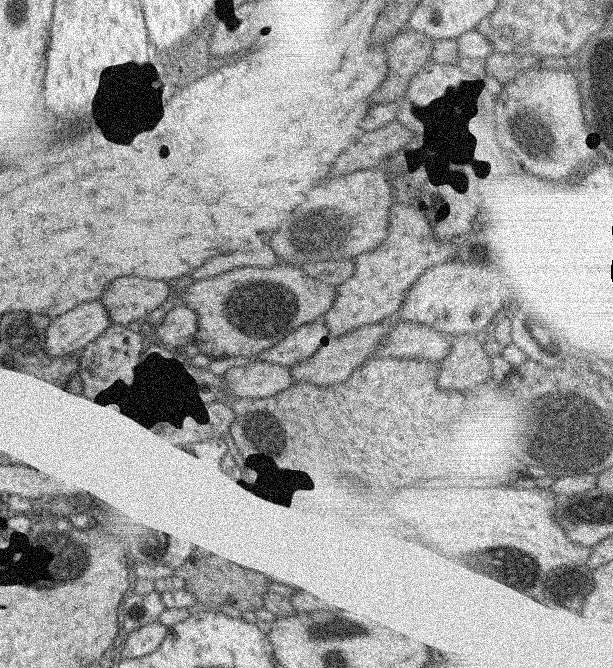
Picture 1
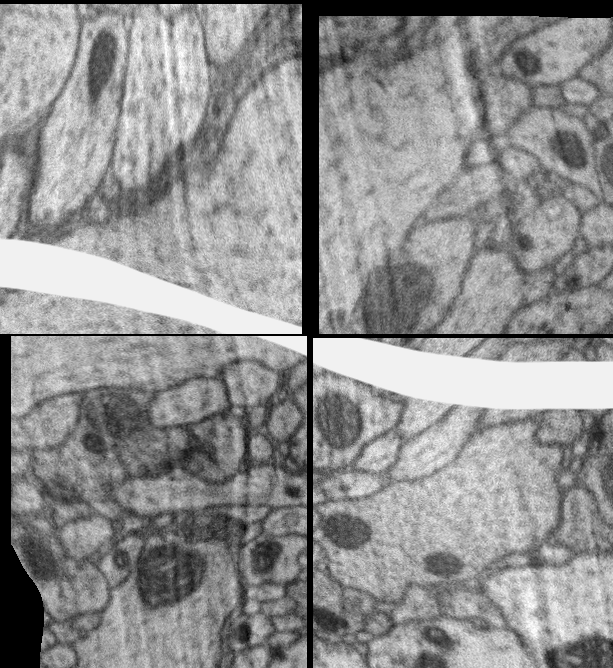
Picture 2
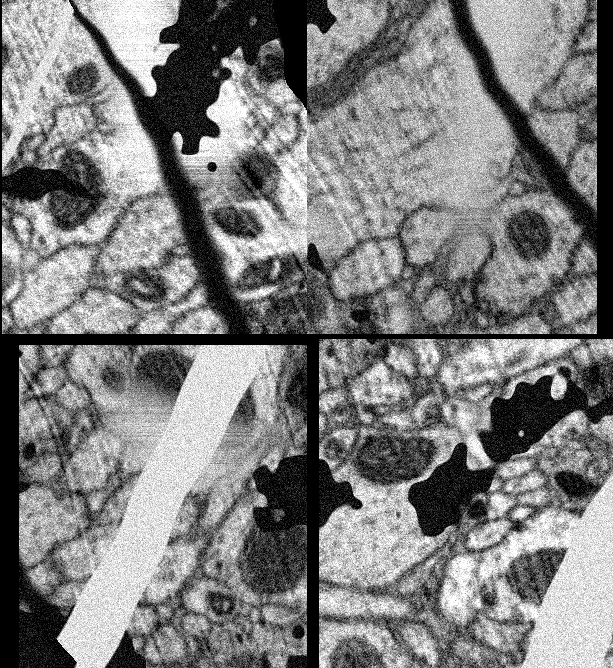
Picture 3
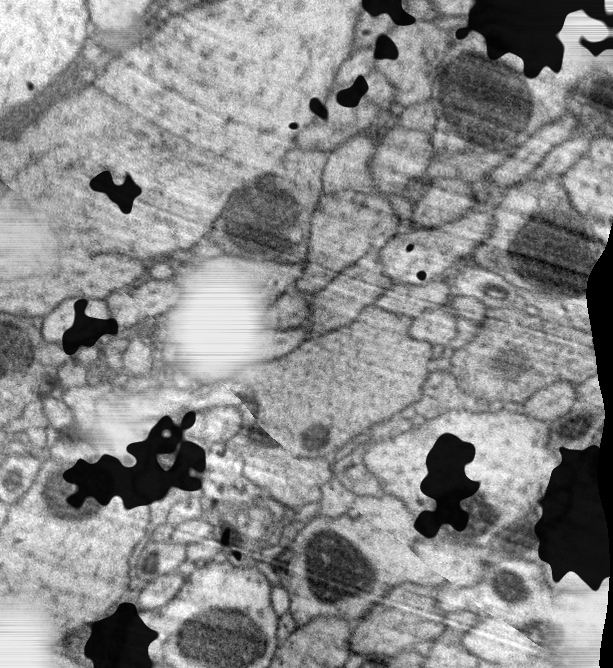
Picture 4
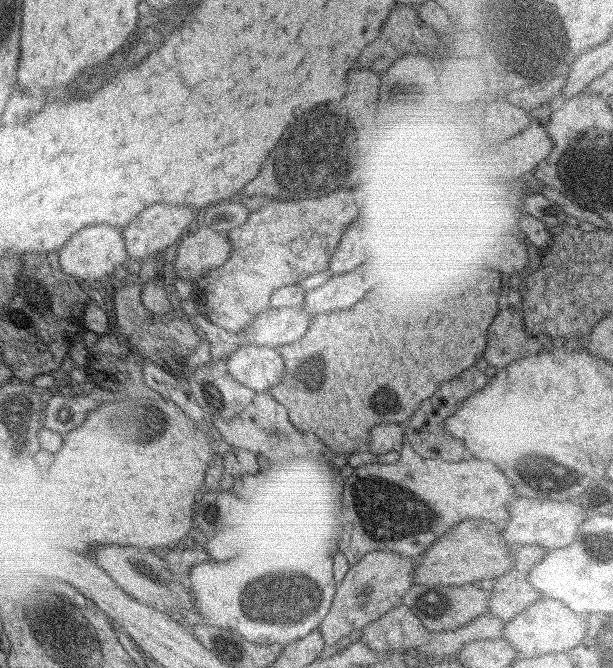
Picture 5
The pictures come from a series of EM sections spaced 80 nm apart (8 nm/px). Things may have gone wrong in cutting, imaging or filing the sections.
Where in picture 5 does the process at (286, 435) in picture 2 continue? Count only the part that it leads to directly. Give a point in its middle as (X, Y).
(204, 250)

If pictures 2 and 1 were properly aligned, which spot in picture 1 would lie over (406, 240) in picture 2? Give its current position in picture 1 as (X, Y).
(331, 185)

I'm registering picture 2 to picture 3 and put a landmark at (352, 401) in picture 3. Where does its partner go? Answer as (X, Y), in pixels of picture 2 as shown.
(145, 509)

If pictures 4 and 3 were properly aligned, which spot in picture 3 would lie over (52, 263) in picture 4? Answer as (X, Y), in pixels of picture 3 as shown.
(350, 199)

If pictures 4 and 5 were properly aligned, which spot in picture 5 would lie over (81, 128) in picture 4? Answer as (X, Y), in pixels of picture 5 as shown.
(138, 88)

